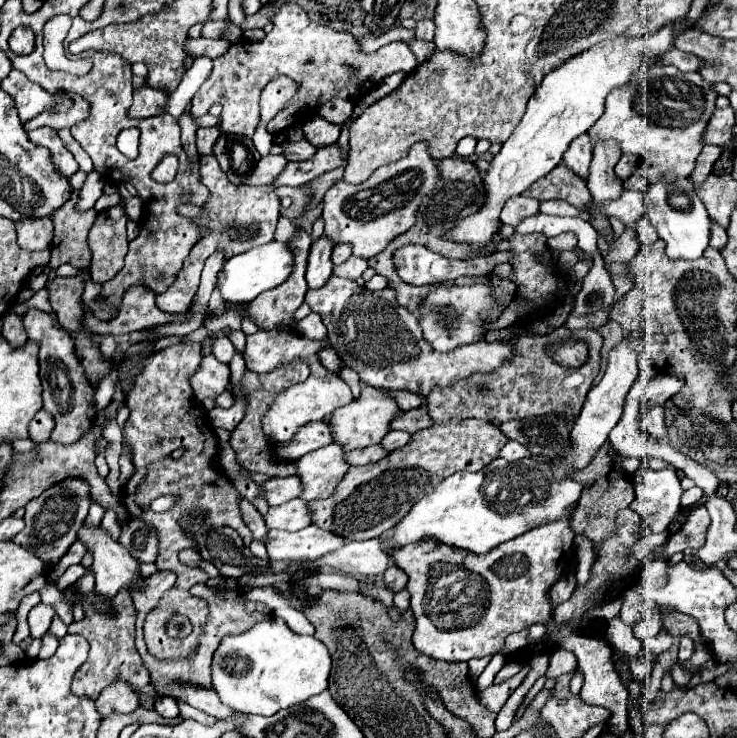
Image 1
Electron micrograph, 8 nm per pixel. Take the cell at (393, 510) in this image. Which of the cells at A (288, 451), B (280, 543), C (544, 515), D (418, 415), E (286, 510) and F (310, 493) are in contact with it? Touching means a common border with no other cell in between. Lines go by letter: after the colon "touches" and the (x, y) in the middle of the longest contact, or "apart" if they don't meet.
A: apart
B: touches (330, 530)
C: touches (436, 487)
D: touches (423, 429)
E: touches (311, 512)
F: touches (336, 487)

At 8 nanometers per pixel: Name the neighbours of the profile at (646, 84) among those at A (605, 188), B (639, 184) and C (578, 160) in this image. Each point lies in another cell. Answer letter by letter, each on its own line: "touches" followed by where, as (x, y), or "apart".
A: touches (611, 141)
B: touches (643, 176)
C: touches (589, 138)

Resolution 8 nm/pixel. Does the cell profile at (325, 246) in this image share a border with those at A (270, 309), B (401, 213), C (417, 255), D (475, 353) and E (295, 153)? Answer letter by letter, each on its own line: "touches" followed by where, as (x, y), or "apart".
A: touches (306, 267)
B: touches (330, 238)
C: apart
D: touches (322, 285)
E: apart

